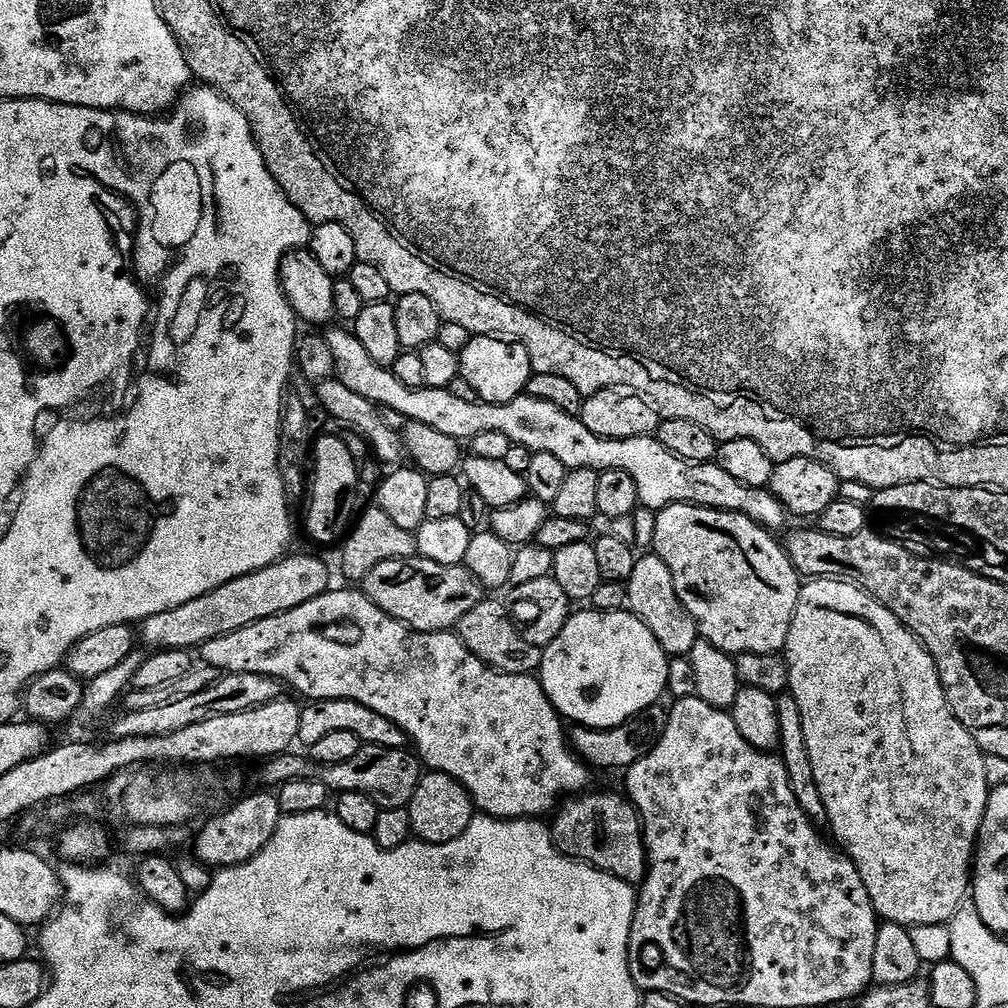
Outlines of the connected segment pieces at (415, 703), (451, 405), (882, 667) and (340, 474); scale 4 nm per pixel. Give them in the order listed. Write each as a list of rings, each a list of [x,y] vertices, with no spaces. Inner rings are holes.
[[[348,588],[342,589],[341,592],[335,592],[335,590],[326,591],[310,602],[302,602],[302,606],[298,606],[294,610],[279,612],[277,616],[262,618],[250,626],[242,626],[242,630],[234,630],[234,634],[222,634],[218,638],[210,638],[210,642],[200,645],[198,655],[201,656],[199,659],[203,663],[214,666],[222,674],[237,672],[238,674],[269,676],[280,681],[281,685],[288,687],[289,684],[294,691],[308,696],[304,698],[309,701],[353,700],[362,706],[370,706],[370,710],[382,714],[382,718],[390,718],[390,722],[394,722],[403,730],[405,737],[410,741],[410,744],[413,744],[411,747],[414,749],[415,755],[422,761],[425,769],[441,772],[457,780],[472,795],[473,805],[485,816],[493,816],[499,820],[544,818],[544,815],[547,817],[565,798],[571,797],[573,794],[584,794],[589,791],[590,785],[588,783],[591,782],[593,773],[588,765],[574,754],[573,749],[570,747],[570,736],[566,728],[564,732],[565,721],[550,702],[550,698],[546,698],[544,687],[542,687],[535,675],[525,674],[519,676],[509,672],[497,672],[489,664],[483,664],[461,642],[459,635],[455,631],[413,632],[402,622],[390,618],[390,614],[378,610],[378,606],[374,606],[374,602],[370,602],[370,598],[364,595],[363,591],[356,590],[356,592],[351,592]]]
[[[332,326],[327,329],[326,335],[330,342],[330,350],[334,353],[334,364],[336,366],[335,379],[342,382],[342,386],[347,386],[354,390],[354,394],[362,394],[372,404],[380,408],[390,407],[391,410],[398,410],[406,419],[426,422],[426,426],[434,426],[434,430],[442,434],[450,434],[450,438],[461,442],[470,442],[478,434],[487,434],[489,430],[498,430],[498,434],[506,434],[513,444],[521,444],[523,448],[530,449],[531,452],[545,452],[554,454],[554,458],[559,458],[570,470],[573,468],[592,468],[595,472],[605,472],[606,470],[626,470],[630,478],[634,478],[634,486],[638,486],[638,498],[641,505],[646,509],[659,510],[668,508],[672,504],[697,504],[699,508],[716,508],[719,512],[740,512],[743,516],[749,516],[755,524],[761,524],[763,528],[777,530],[786,521],[786,513],[782,502],[778,502],[776,495],[768,488],[751,488],[738,478],[726,474],[715,462],[710,464],[687,464],[682,458],[670,454],[662,442],[656,440],[655,435],[639,436],[638,438],[626,438],[625,440],[611,440],[602,438],[598,434],[590,434],[579,416],[571,416],[558,406],[550,406],[550,402],[542,402],[538,398],[527,394],[519,396],[517,400],[511,400],[505,404],[486,404],[483,402],[461,402],[448,388],[411,388],[403,382],[398,382],[398,378],[389,369],[378,366],[366,354],[366,349],[362,347],[362,342],[358,342],[355,331],[348,332],[344,326]]]
[[[825,578],[822,580],[809,579],[803,585],[798,594],[798,606],[794,610],[794,618],[790,622],[790,634],[784,643],[784,651],[782,653],[788,662],[788,686],[790,695],[798,702],[798,710],[802,710],[802,730],[806,733],[806,750],[810,750],[810,766],[814,766],[814,782],[818,782],[818,794],[822,794],[822,806],[826,806],[826,814],[828,815],[827,827],[832,828],[832,832],[836,835],[835,843],[842,849],[844,855],[849,856],[854,862],[854,866],[858,870],[858,874],[862,874],[862,883],[866,885],[866,894],[870,894],[870,902],[874,906],[877,917],[881,921],[889,924],[901,924],[902,927],[912,929],[914,927],[934,926],[935,924],[947,925],[949,920],[954,918],[954,914],[960,909],[960,905],[965,903],[966,897],[970,892],[970,881],[974,871],[974,857],[980,839],[980,827],[982,826],[982,818],[986,814],[986,802],[988,801],[988,793],[990,791],[989,784],[986,780],[986,771],[983,765],[985,753],[981,752],[980,747],[974,742],[974,738],[966,730],[966,726],[962,726],[962,722],[958,722],[958,718],[952,713],[952,708],[948,704],[948,696],[944,693],[944,687],[940,681],[940,675],[936,669],[934,658],[930,658],[930,654],[924,649],[920,639],[910,631],[898,618],[894,618],[894,614],[890,614],[890,610],[885,604],[873,598],[868,592],[865,592],[859,584],[846,580],[833,580]]]
[[[324,436],[321,440],[319,437],[310,457],[310,495],[306,500],[310,539],[317,540],[320,544],[334,543],[333,545],[343,541],[358,512],[356,491],[359,488],[360,472],[356,469],[356,456],[348,449],[347,442],[336,436]]]

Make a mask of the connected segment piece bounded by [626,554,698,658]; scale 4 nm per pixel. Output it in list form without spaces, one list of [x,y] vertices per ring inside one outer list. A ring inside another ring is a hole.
[[[654,554],[641,555],[634,566],[634,572],[626,581],[628,589],[627,607],[633,616],[639,618],[658,638],[658,646],[668,657],[687,656],[698,638],[696,623],[692,615],[682,606],[678,594],[674,590],[674,578],[670,578],[670,570],[666,570],[666,562]]]

